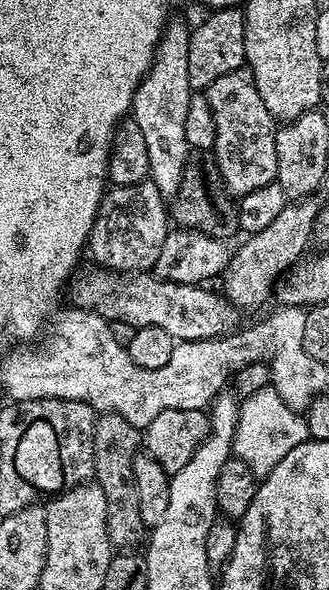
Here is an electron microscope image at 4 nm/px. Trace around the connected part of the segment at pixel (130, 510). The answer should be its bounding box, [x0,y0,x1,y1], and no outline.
[93,412,148,551]

